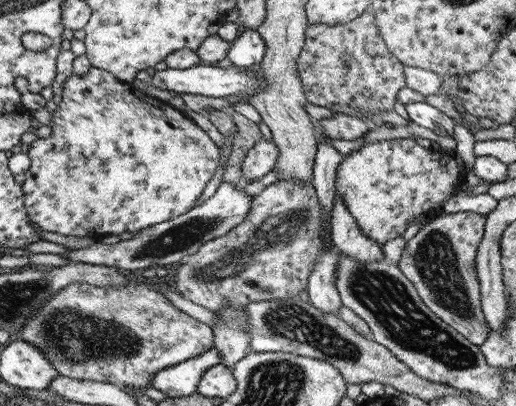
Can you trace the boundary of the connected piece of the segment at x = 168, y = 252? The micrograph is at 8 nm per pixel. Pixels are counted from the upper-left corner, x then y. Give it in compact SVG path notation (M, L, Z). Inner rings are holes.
M222 182L215 195L170 221L144 228L134 233L131 239L120 240L116 244L95 241L84 248L68 248L65 257L78 263L115 267L131 275L140 269L181 262L187 256L196 253L204 243L226 235L236 224L242 223L246 214L250 212L252 199L240 187Z

